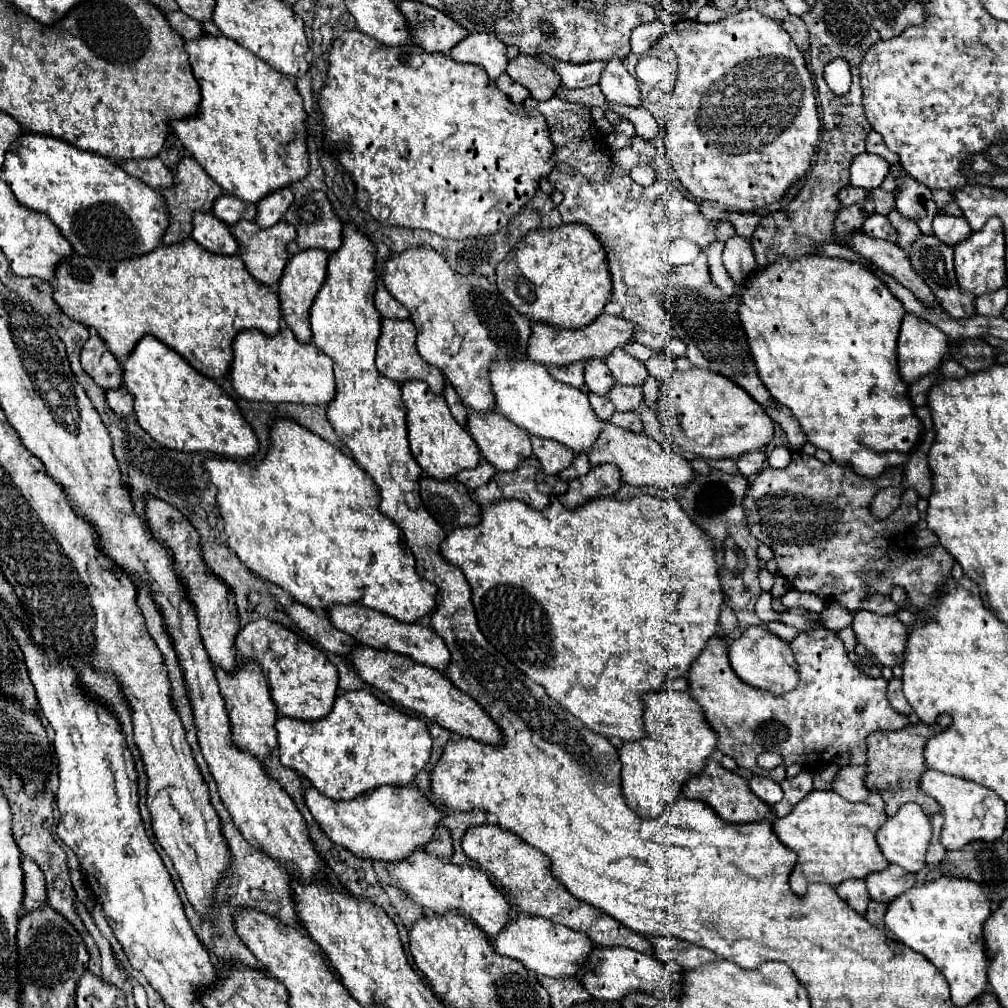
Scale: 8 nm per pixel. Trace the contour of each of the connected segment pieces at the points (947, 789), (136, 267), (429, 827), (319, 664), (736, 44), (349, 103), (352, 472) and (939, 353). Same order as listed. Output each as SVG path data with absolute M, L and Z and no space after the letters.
M928 769L922 775L922 789L942 805L944 825L940 843L948 851L960 851L972 841L996 841L1002 837L1006 829L1006 803L994 791L934 769Z
M186 239L178 245L160 245L152 253L128 261L84 259L74 253L58 265L54 299L68 317L96 329L118 361L124 361L144 335L152 335L170 349L178 351L202 375L220 379L230 371L234 359L232 341L240 331L258 329L268 337L280 331L282 313L278 307L278 295L272 293L268 285L264 285L264 293L260 293L260 289L262 285L246 271L240 255L222 257L208 253L194 239Z
M382 785L360 793L350 801L334 801L311 787L305 789L304 798L312 817L334 843L340 843L356 857L374 861L404 861L414 851L424 849L432 841L434 831L444 817L444 813L426 799L424 791L414 785Z
M268 619L252 621L238 633L236 649L240 653L240 661L254 661L262 665L270 695L280 715L316 721L332 711L338 689L338 671L322 651L300 639L294 631Z
M742 9L736 15L726 15L716 23L698 23L698 21L686 21L686 23L678 23L668 27L668 31L662 35L662 39L656 43L660 49L672 49L678 55L678 85L674 89L674 97L670 101L670 107L664 115L664 145L670 157L670 163L680 179L680 183L684 185L684 189L700 199L700 201L716 201L722 205L728 205L736 211L756 211L764 205L776 203L780 201L788 189L798 183L806 171L812 165L812 157L816 153L816 145L820 139L820 131L822 131L822 121L818 115L818 105L816 105L816 89L812 83L812 75L806 67L804 55L798 51L798 47L794 45L792 37L782 29L782 25L766 15L762 15L756 9Z
M348 31L340 39L334 41L332 53L330 53L330 69L328 69L328 81L324 89L320 91L320 109L324 113L324 125L328 127L328 135L324 137L322 145L326 151L330 151L344 171L348 171L356 183L356 201L358 207L366 213L370 213L376 221L382 221L382 211L386 209L388 215L384 217L388 225L404 227L404 229L424 229L430 233L436 233L444 239L468 239L478 235L494 235L506 223L510 223L512 217L520 213L520 209L534 197L538 191L540 179L548 177L548 173L556 167L554 159L554 145L550 141L548 127L544 129L544 117L536 109L526 109L524 105L512 103L496 85L494 81L484 73L482 67L468 65L468 63L456 63L444 53L426 53L418 45L402 45L402 47L386 47L378 43L376 39L360 33L360 31Z
M278 419L272 425L272 447L270 453L266 455L266 459L258 465L246 465L246 463L238 463L238 461L226 461L226 459L208 459L206 467L210 473L210 481L218 487L218 507L220 507L220 515L224 519L224 531L228 535L228 547L238 555L238 559L250 569L254 571L258 577L282 587L284 591L288 591L298 603L310 607L310 609L324 609L328 611L328 607L332 605L364 605L370 607L374 611L380 611L384 615L390 615L402 623L416 623L418 619L426 617L428 613L434 611L436 607L436 585L422 579L416 569L414 569L414 555L412 551L408 551L408 547L404 545L404 535L402 531L392 523L392 519L388 519L386 515L380 513L378 509L378 487L376 483L370 479L370 475L348 455L344 455L340 449L336 449L334 445L330 445L324 439L316 439L316 435L312 435L312 431L304 431L304 427L296 427L294 423L288 423L288 419Z
M912 313L904 315L898 337L898 365L904 381L916 379L934 371L948 351L948 337L926 319Z

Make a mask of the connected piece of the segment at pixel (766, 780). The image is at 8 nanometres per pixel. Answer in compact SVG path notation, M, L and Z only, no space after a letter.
M752 777L750 779L750 789L764 801L764 803L778 803L782 799L782 789L776 781L770 777Z

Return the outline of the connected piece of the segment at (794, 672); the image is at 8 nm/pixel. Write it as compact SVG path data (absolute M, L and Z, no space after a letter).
M748 627L738 639L728 645L728 661L732 671L748 685L758 687L762 691L770 691L774 695L782 695L792 691L798 685L798 669L792 655L792 649L786 641L760 627Z

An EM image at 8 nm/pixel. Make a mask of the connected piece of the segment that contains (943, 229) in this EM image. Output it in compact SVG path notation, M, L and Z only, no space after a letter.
M938 213L934 217L934 235L946 245L956 245L968 239L970 233L972 229L968 227L968 221L964 217L952 217L944 213Z

